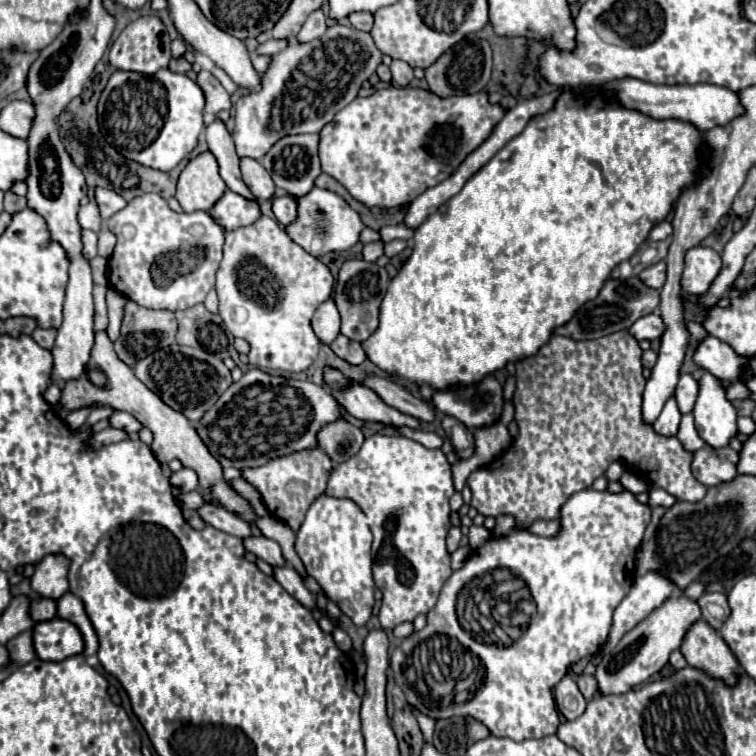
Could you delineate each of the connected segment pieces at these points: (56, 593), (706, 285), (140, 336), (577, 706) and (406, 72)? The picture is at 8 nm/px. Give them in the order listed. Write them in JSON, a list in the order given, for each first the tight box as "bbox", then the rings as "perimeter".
[{"bbox":[31,554,69,600],"perimeter":[[[49,554],[35,566],[31,586],[41,596],[57,600],[69,590],[67,572],[69,572],[69,558],[63,554]]]},{"bbox":[681,246,721,294],"perimeter":[[[695,246],[685,254],[681,288],[685,294],[705,294],[721,272],[721,256],[707,246]]]},{"bbox":[113,300,177,368],"perimeter":[[[129,300],[125,304],[125,318],[123,318],[123,326],[121,326],[121,336],[119,336],[119,340],[113,342],[113,346],[115,346],[119,360],[123,360],[127,366],[133,368],[139,360],[153,354],[155,348],[165,348],[165,346],[173,344],[175,334],[177,334],[177,322],[175,322],[173,312],[141,308],[137,302]]]},{"bbox":[553,674,587,720],"perimeter":[[[565,674],[553,688],[553,696],[557,702],[559,712],[563,714],[565,720],[575,720],[583,714],[587,702],[581,696],[581,692],[577,690],[577,684],[573,676]]]},{"bbox":[391,60,413,88],"perimeter":[[[393,60],[391,72],[393,72],[393,84],[401,88],[405,88],[413,80],[413,70],[403,60]]]}]

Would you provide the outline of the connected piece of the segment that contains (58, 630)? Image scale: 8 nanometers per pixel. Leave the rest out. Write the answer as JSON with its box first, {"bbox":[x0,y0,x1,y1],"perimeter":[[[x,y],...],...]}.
{"bbox":[33,618,85,662],"perimeter":[[[53,618],[33,626],[33,646],[37,658],[45,662],[61,662],[69,656],[81,654],[85,642],[75,624],[69,624],[61,618]]]}

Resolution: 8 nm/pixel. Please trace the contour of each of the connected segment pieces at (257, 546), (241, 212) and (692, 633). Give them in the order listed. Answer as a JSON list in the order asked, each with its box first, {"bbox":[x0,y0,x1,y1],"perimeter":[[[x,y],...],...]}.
[{"bbox":[243,536,285,566],"perimeter":[[[247,536],[243,538],[243,546],[247,552],[253,552],[257,558],[265,560],[271,566],[285,566],[281,548],[275,540],[269,540],[265,536]]]},{"bbox":[209,190,261,232],"perimeter":[[[227,190],[213,204],[209,214],[227,232],[233,232],[233,230],[237,230],[241,226],[249,226],[249,224],[253,224],[261,216],[257,202],[245,200],[243,196],[237,196],[231,190]]]},{"bbox":[679,620,739,684],"perimeter":[[[697,620],[691,624],[679,650],[689,666],[705,668],[709,676],[721,678],[727,684],[735,684],[739,664],[719,632],[705,624],[705,620]]]}]

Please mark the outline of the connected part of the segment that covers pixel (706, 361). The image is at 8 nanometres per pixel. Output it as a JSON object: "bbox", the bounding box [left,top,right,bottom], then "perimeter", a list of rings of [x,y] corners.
{"bbox":[693,336,749,382],"perimeter":[[[707,336],[699,344],[693,360],[707,372],[715,374],[721,380],[729,380],[729,382],[741,380],[743,374],[749,370],[749,360],[733,352],[729,344],[717,340],[715,336]]]}

